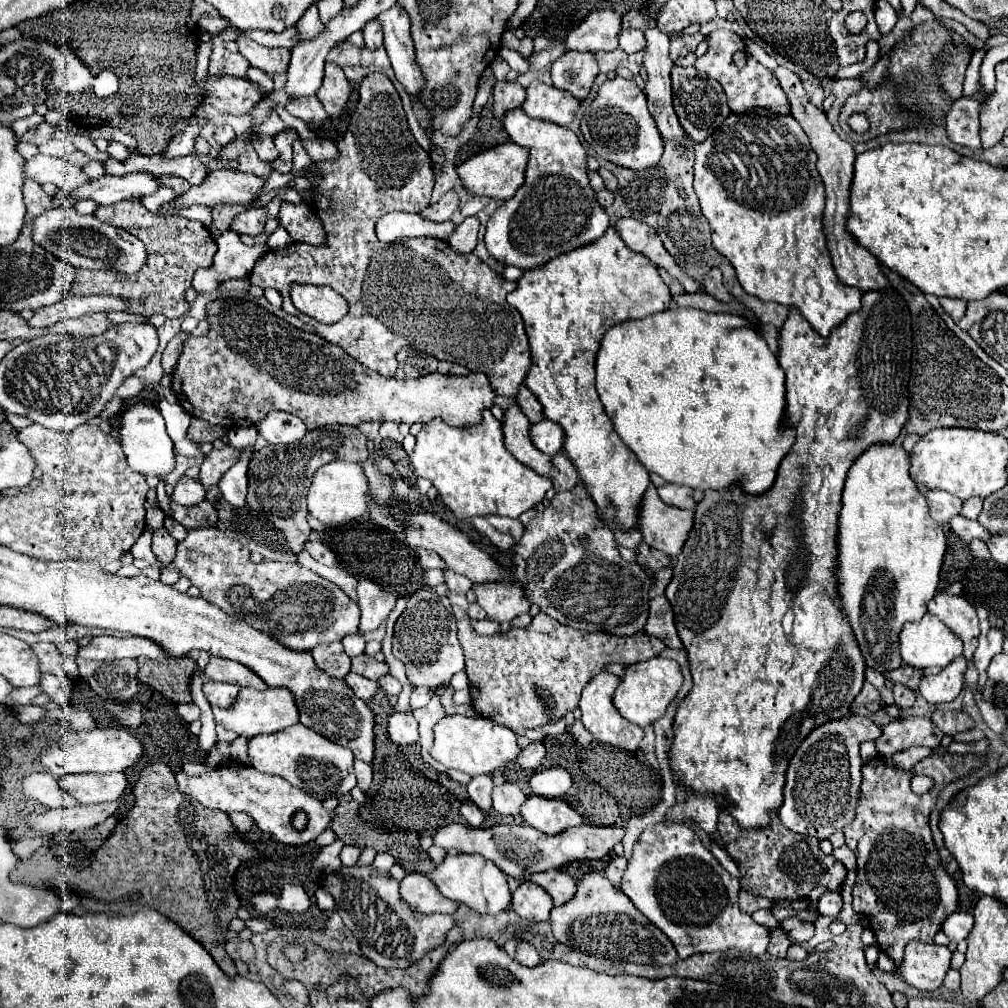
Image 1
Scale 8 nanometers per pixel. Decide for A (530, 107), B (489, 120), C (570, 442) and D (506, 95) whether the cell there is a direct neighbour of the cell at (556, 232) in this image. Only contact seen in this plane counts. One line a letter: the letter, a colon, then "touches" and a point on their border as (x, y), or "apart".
A: touches (541, 120)
B: touches (505, 129)
C: touches (569, 251)
D: touches (510, 110)

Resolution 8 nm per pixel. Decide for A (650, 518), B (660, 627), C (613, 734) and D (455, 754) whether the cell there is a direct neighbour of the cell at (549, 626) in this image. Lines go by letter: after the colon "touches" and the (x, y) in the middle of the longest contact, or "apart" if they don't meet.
A: apart
B: touches (655, 636)
C: touches (585, 685)
D: touches (501, 724)

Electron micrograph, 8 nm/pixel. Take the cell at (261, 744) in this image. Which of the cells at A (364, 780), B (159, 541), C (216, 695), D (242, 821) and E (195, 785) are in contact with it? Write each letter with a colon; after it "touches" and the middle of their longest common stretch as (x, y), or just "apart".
A: touches (353, 773)
B: apart
C: apart
D: apart
E: touches (285, 780)

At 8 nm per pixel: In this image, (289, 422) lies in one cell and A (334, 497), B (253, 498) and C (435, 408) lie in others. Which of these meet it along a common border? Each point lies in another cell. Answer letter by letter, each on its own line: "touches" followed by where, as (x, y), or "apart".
A: apart
B: touches (288, 444)
C: touches (287, 412)

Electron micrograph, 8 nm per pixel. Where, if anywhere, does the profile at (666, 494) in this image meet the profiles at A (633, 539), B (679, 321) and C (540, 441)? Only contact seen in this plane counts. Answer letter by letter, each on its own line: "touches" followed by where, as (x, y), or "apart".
A: apart
B: touches (680, 484)
C: apart

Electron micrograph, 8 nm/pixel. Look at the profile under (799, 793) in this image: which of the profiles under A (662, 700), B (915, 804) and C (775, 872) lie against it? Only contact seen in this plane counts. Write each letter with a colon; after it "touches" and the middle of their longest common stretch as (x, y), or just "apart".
A: apart
B: touches (860, 797)
C: touches (796, 832)

